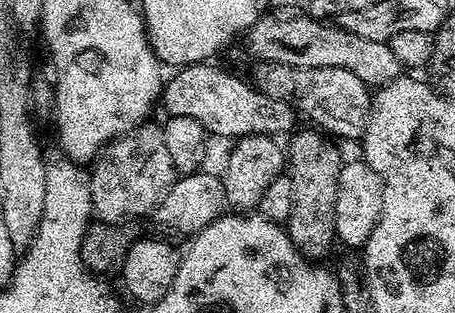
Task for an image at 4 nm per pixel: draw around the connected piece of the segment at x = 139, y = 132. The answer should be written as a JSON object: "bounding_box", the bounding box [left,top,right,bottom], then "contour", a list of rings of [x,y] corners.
{"bounding_box":[88,124,177,221],"contour":[[[159,124],[137,125],[123,137],[109,141],[100,150],[90,169],[88,190],[92,200],[92,211],[97,221],[126,221],[144,219],[170,191],[176,182],[177,171],[174,159],[166,148],[166,135]]]}

